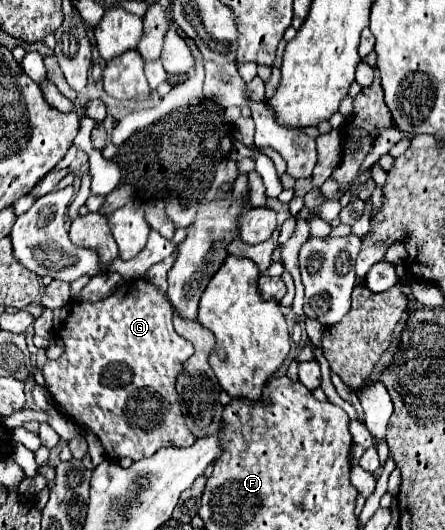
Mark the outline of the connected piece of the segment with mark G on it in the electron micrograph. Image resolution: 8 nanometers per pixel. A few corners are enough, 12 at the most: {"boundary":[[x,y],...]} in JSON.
{"boundary":[[156,285],[54,309],[54,403],[110,459],[196,441]]}

